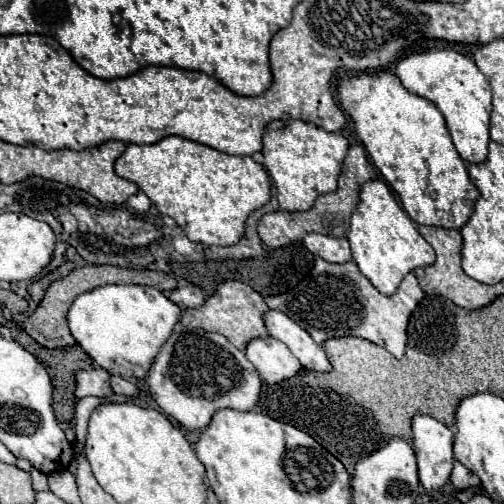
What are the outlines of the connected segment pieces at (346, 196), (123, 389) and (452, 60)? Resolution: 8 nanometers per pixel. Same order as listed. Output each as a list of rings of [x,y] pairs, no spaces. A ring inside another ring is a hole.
[[[350,146],[348,154],[342,162],[342,172],[338,176],[338,188],[334,192],[318,196],[314,206],[306,212],[284,212],[284,210],[280,210],[280,212],[264,214],[258,222],[258,236],[262,238],[262,242],[270,248],[282,248],[290,242],[302,240],[310,232],[320,232],[320,234],[334,236],[334,238],[346,238],[348,230],[350,230],[350,216],[352,216],[352,212],[358,204],[360,186],[364,182],[376,178],[376,172],[374,172],[372,164],[370,164],[370,168],[368,168],[368,164],[370,162],[364,154],[364,148],[362,146]]]
[[[112,376],[112,378],[110,378],[110,386],[112,386],[112,390],[114,390],[116,394],[138,396],[138,388],[136,388],[132,382],[128,382],[128,380],[120,378],[120,376]]]
[[[452,48],[414,50],[404,54],[396,62],[396,74],[408,92],[426,98],[442,112],[442,116],[446,118],[452,142],[458,154],[462,156],[462,160],[470,164],[486,160],[488,138],[490,138],[488,124],[490,124],[490,112],[492,112],[490,84],[468,56]]]

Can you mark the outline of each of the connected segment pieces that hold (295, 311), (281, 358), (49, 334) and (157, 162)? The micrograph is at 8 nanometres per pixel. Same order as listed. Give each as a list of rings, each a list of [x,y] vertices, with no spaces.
[[[316,256],[312,272],[294,290],[284,296],[268,296],[268,308],[290,316],[318,344],[338,336],[360,336],[386,348],[396,358],[402,358],[406,348],[406,326],[412,310],[422,298],[424,292],[414,274],[408,274],[402,280],[396,294],[384,296],[368,282],[368,278],[364,278],[356,262],[332,264]]]
[[[272,336],[250,340],[244,352],[254,364],[254,368],[260,372],[262,380],[270,384],[276,384],[284,378],[292,378],[302,368],[302,364],[288,350],[288,346]]]
[[[82,266],[82,268],[74,268],[68,276],[52,282],[42,298],[42,302],[38,304],[36,312],[32,316],[26,318],[24,322],[24,330],[26,334],[30,334],[38,344],[46,346],[46,348],[66,348],[76,344],[76,340],[72,338],[70,330],[68,330],[68,322],[66,322],[66,312],[72,304],[72,300],[82,294],[82,292],[90,292],[98,286],[104,284],[142,284],[142,286],[152,286],[158,288],[160,292],[170,292],[176,288],[176,280],[172,276],[168,276],[166,272],[152,272],[152,270],[130,270],[130,268],[120,268],[120,266]]]
[[[166,136],[150,146],[128,144],[124,154],[116,160],[114,170],[120,178],[134,182],[152,200],[152,204],[158,208],[160,214],[174,218],[176,224],[188,236],[188,240],[202,242],[206,246],[236,244],[244,234],[244,224],[248,214],[270,200],[272,182],[262,164],[256,164],[250,156],[230,156],[182,136]]]

